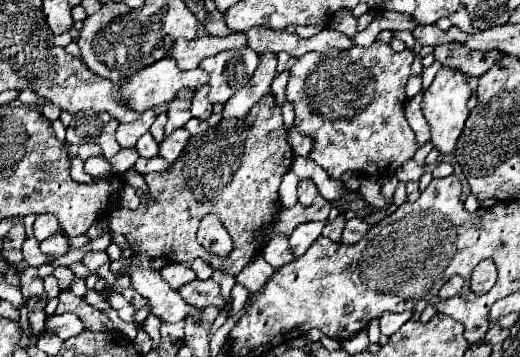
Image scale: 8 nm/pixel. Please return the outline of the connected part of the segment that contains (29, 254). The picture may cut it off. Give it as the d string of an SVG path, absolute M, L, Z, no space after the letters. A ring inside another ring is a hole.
M34 237L28 238L28 240L24 242L24 246L22 246L22 254L24 254L24 260L26 260L28 264L36 266L36 268L52 260L50 254L42 254L42 252L40 252L40 248L38 248L38 240Z

